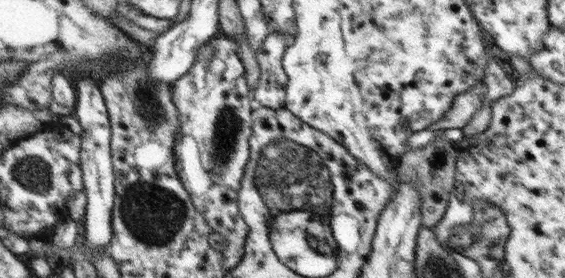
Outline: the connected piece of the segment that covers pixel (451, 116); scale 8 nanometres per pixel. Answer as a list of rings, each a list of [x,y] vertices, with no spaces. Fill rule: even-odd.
[[[482,84],[462,94],[457,94],[455,101],[452,103],[447,114],[444,115],[444,118],[425,128],[432,131],[440,129],[462,129],[472,116],[478,112],[486,93],[487,88]]]

